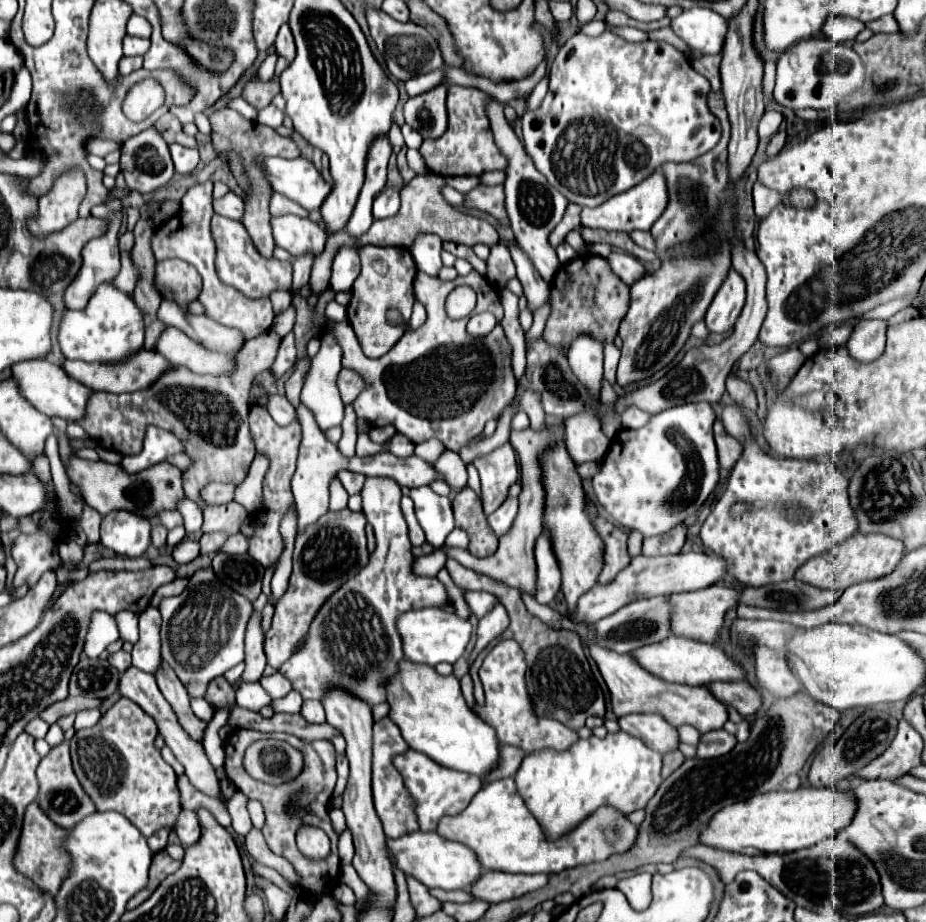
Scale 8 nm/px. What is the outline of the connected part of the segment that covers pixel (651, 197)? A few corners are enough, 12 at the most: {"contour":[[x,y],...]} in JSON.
{"contour":[[661,169],[605,205],[581,211],[581,225],[631,233],[665,211]]}

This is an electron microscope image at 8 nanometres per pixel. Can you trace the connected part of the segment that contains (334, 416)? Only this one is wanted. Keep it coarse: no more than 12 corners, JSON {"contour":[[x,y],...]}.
{"contour":[[321,335],[301,401],[323,431],[343,423],[337,385],[341,345]]}

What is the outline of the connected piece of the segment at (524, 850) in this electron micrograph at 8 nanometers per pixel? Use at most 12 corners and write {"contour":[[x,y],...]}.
{"contour":[[515,779],[481,787],[437,833],[489,871],[559,873],[627,853],[611,805],[549,839]]}

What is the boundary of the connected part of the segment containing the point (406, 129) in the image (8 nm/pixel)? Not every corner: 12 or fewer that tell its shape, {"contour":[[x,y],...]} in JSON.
{"contour":[[403,125],[407,147],[419,149],[423,139],[409,125]]}

